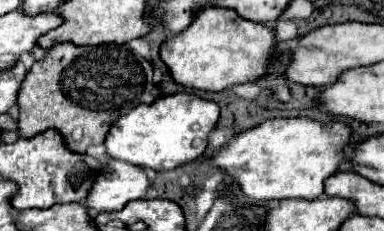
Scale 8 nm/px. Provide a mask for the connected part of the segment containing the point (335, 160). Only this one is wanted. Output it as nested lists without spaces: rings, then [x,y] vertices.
[[[309,117],[269,119],[235,135],[215,157],[213,167],[233,175],[241,191],[255,201],[271,199],[317,199],[325,179],[335,175],[347,159],[353,129],[345,123],[321,123]]]

